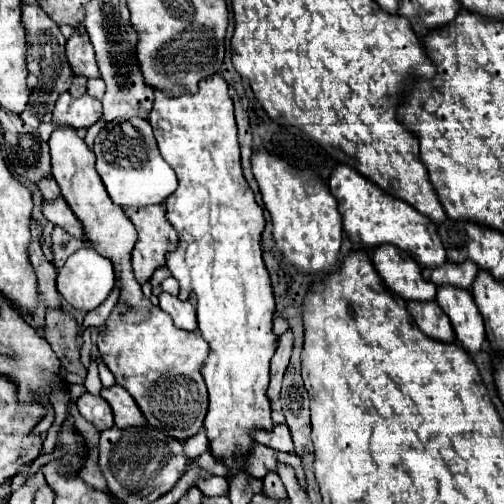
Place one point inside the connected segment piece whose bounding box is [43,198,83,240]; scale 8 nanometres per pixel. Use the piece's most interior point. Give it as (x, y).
(56, 211)

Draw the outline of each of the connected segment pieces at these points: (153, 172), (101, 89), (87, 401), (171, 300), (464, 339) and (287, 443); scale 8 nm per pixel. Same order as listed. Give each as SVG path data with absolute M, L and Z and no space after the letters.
M143 118L107 122L107 126L95 138L93 152L97 156L97 174L101 176L111 200L123 208L163 204L165 198L169 198L177 188L177 176L159 154L153 128Z
M101 78L89 80L89 82L87 82L87 94L93 96L93 98L97 98L97 100L101 100L103 94L105 94L105 82L103 82Z
M85 392L79 398L79 412L85 420L89 420L99 432L107 430L113 426L113 412L111 406L101 398L101 396L93 396L89 392Z
M161 294L159 306L161 306L161 310L165 310L173 318L177 328L197 332L197 316L195 316L195 305L192 299L189 299L187 304L171 294Z
M439 288L437 298L443 312L451 318L459 344L467 352L479 352L485 342L485 326L471 292L457 292L457 288Z
M285 424L281 426L275 426L271 432L265 432L265 430L257 430L253 432L253 438L255 442L259 444L265 444L273 450L279 450L279 452L293 452L293 440L291 440L291 432Z

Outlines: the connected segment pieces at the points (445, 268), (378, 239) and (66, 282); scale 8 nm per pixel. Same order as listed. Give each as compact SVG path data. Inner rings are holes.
M465 260L465 264L449 264L445 262L441 268L435 268L431 272L431 282L435 282L437 286L443 284L451 284L451 286L459 286L459 288L471 288L475 276L477 276L479 268L475 264L469 264Z
M339 164L329 178L329 188L337 198L343 228L353 242L363 242L365 246L393 244L399 250L411 252L419 266L435 268L445 262L445 248L437 236L437 226L407 202L377 188L377 184L363 178L357 170L349 168L347 164Z
M87 244L81 250L77 250L75 254L71 254L67 258L67 262L59 268L59 274L57 274L57 290L59 290L59 294L75 310L83 310L83 312L89 312L89 310L95 310L97 306L101 306L109 298L113 286L115 286L113 264L107 258L103 258L101 254L97 254Z

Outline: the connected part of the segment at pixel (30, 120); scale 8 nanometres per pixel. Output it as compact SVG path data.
M37 4L21 6L21 22L25 24L25 32L27 32L27 68L31 74L39 78L39 86L33 88L29 106L21 114L21 120L27 126L37 128L41 122L51 122L51 114L59 94L69 90L73 82L73 70L69 68L65 56L65 36L59 32L59 26Z

